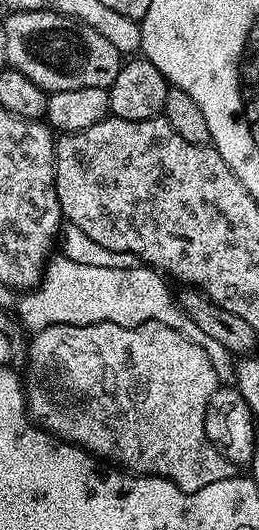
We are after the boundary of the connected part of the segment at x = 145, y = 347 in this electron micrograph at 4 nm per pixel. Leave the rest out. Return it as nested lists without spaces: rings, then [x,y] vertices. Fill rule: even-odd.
[[[110,322],[87,324],[86,326],[70,326],[69,324],[52,324],[46,330],[35,333],[31,337],[32,345],[28,348],[28,376],[26,372],[26,412],[39,427],[61,440],[83,448],[85,452],[121,469],[135,472],[142,476],[164,476],[174,482],[184,492],[197,492],[202,486],[210,486],[210,482],[231,481],[234,465],[214,445],[209,442],[203,426],[203,415],[210,396],[218,387],[218,377],[206,350],[191,335],[179,332],[171,324],[136,324],[132,328],[118,326]]]

